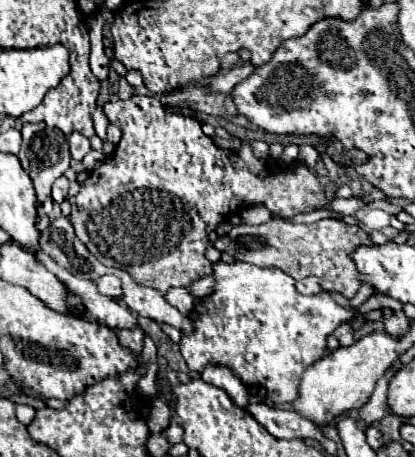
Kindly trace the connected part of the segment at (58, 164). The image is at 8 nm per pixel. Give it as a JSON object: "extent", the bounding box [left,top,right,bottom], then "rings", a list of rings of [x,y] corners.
{"extent":[17,122,69,204],"rings":[[[43,122],[39,124],[23,124],[21,128],[23,134],[23,144],[21,144],[21,152],[17,154],[23,168],[29,170],[29,176],[33,180],[35,186],[35,194],[37,194],[37,202],[43,204],[45,200],[51,198],[51,186],[53,182],[63,176],[63,172],[69,168],[69,144],[67,138],[63,134],[59,134],[59,130],[51,130],[49,126],[45,126]]]}

